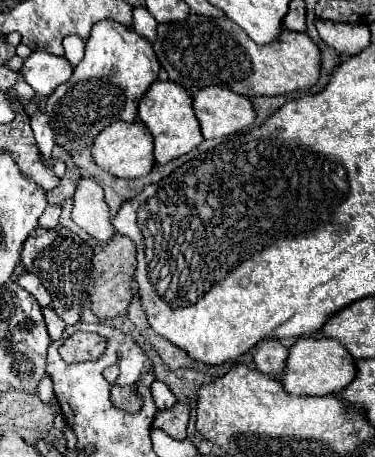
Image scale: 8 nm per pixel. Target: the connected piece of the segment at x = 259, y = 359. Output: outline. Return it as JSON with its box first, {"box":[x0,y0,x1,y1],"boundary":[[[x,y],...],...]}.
{"box":[251,338,287,376],"boundary":[[[265,338],[255,348],[251,348],[251,354],[257,370],[273,376],[273,372],[279,374],[279,370],[283,368],[287,358],[287,348],[273,338]]]}

